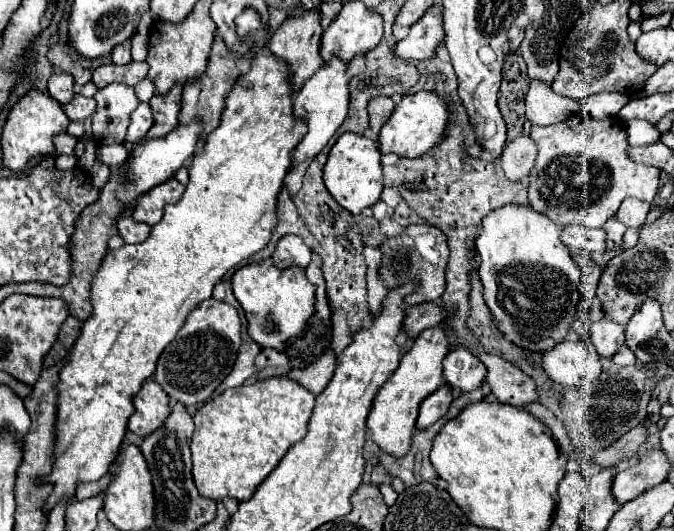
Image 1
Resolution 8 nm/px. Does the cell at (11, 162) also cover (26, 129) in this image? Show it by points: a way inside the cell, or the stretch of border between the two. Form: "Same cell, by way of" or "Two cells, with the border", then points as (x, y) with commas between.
Same cell, by way of (15, 161)

